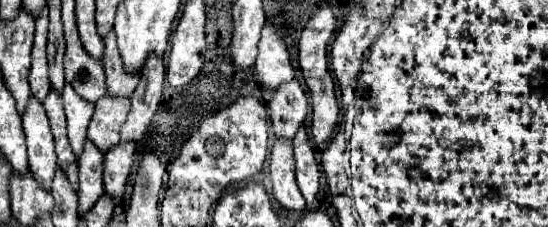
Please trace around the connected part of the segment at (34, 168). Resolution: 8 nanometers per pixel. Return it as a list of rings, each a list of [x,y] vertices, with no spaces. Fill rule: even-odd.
[[[35,96],[29,98],[27,110],[23,112],[23,128],[27,134],[27,152],[29,152],[31,172],[49,190],[55,168],[57,168],[55,144],[51,138],[51,128],[49,128],[43,104]]]

